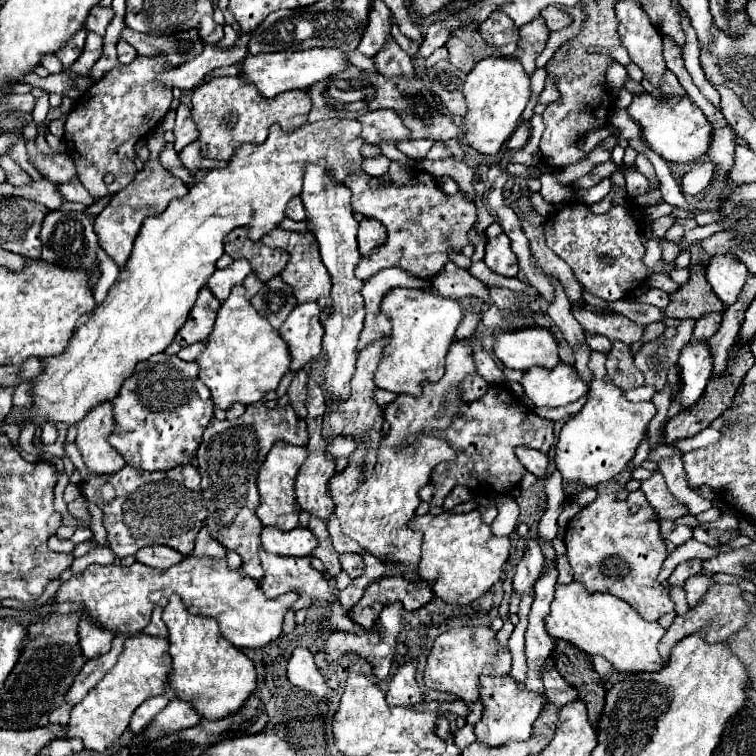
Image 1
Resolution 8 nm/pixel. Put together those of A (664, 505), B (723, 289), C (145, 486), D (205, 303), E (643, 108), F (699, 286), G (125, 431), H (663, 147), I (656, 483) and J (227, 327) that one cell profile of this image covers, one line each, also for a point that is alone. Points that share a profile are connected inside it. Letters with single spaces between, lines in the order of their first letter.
A I
B
C
D
E H
F
G
J

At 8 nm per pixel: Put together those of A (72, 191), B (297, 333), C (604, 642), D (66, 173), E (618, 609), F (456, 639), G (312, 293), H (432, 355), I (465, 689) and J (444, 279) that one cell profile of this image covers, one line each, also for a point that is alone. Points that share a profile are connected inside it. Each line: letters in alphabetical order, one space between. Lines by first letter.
A
B
C E
D
F I
G
H
J

